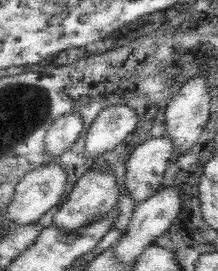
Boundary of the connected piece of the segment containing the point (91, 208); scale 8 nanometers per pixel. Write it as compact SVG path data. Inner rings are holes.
M91 168L88 174L80 177L70 191L67 199L59 204L57 211L51 217L51 226L63 232L78 232L79 229L87 227L96 221L99 221L105 214L114 209L119 195L119 187L113 170L107 168L105 171Z

